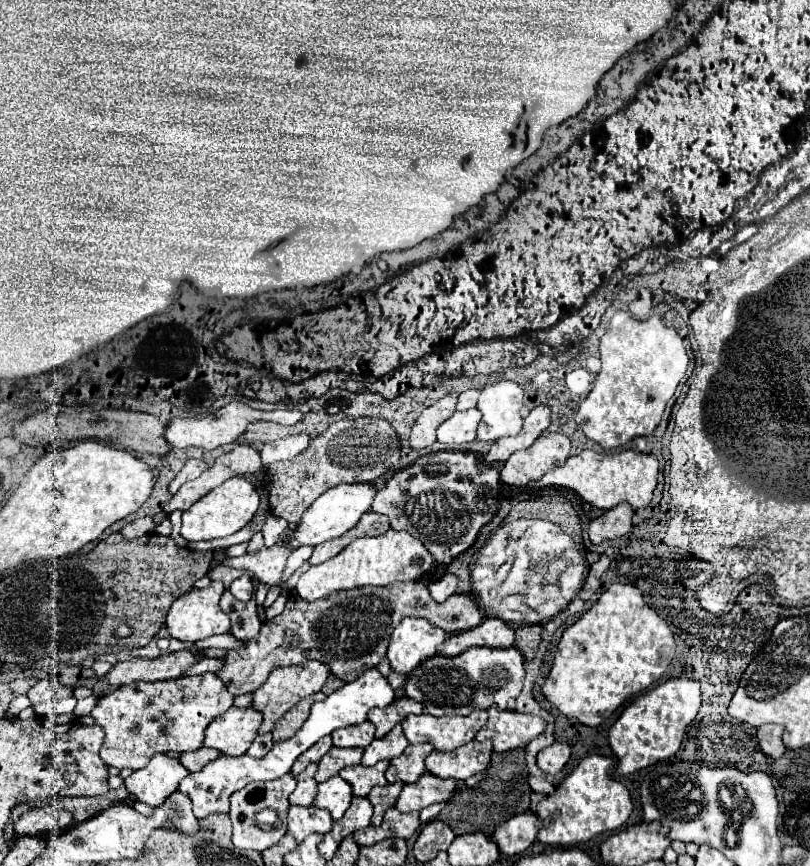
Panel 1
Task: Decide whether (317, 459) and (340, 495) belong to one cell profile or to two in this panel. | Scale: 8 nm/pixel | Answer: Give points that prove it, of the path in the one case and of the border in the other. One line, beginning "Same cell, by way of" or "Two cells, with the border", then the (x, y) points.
Two cells, with the border (298, 525), (303, 514), (307, 512), (311, 504), (323, 492), (339, 484), (370, 483)

